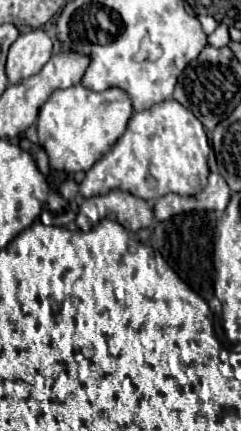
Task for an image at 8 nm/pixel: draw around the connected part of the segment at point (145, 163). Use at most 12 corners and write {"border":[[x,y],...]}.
{"border":[[166,99],[130,117],[80,193],[144,201],[208,183],[196,115]]}

